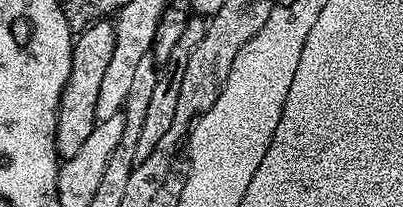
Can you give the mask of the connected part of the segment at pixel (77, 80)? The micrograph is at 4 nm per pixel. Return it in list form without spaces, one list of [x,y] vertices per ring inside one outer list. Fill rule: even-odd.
[[[108,19],[91,23],[85,31],[75,36],[70,77],[62,89],[60,109],[56,112],[56,154],[61,160],[74,157],[74,153],[82,149],[86,137],[90,137],[90,133],[96,128],[98,89],[102,85],[102,77],[106,77],[106,65],[110,65],[115,40],[116,28]]]

